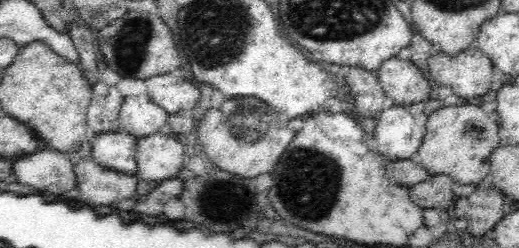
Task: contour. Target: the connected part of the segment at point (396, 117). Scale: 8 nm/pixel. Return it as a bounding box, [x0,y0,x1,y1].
[373,106,423,161]

